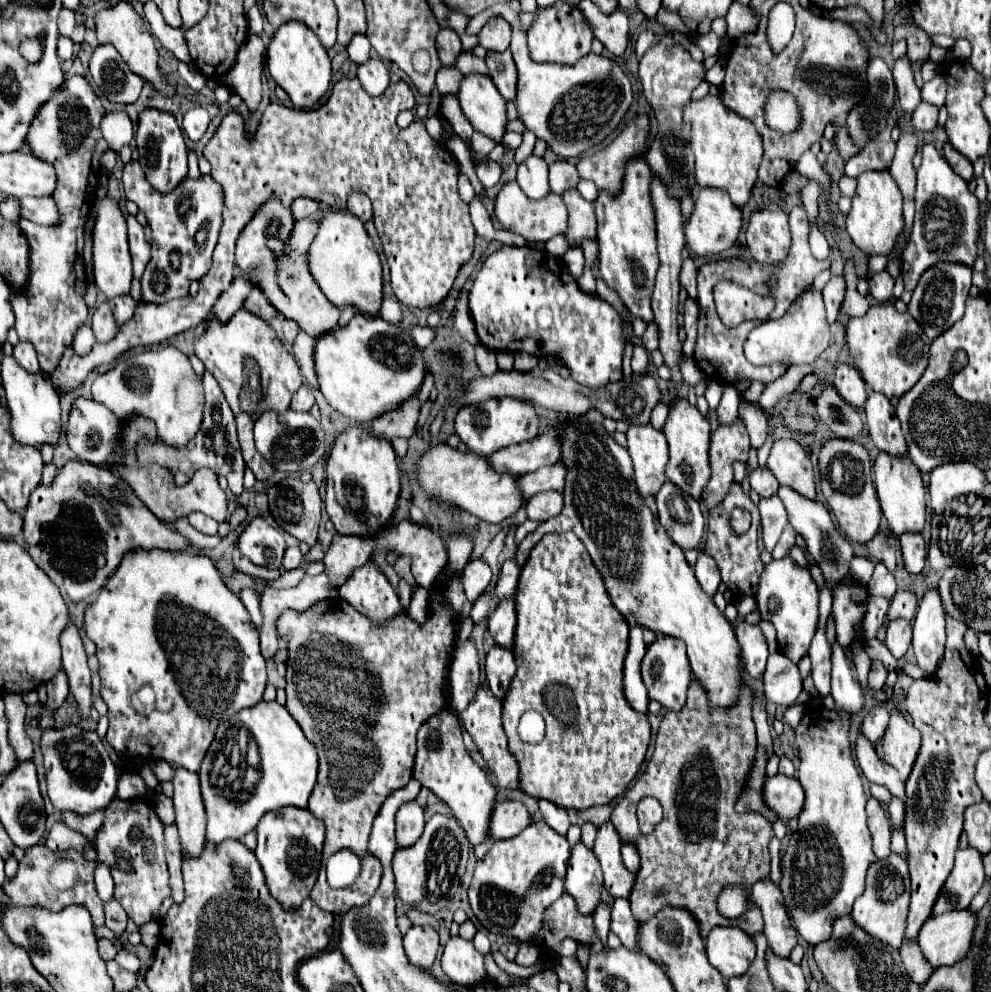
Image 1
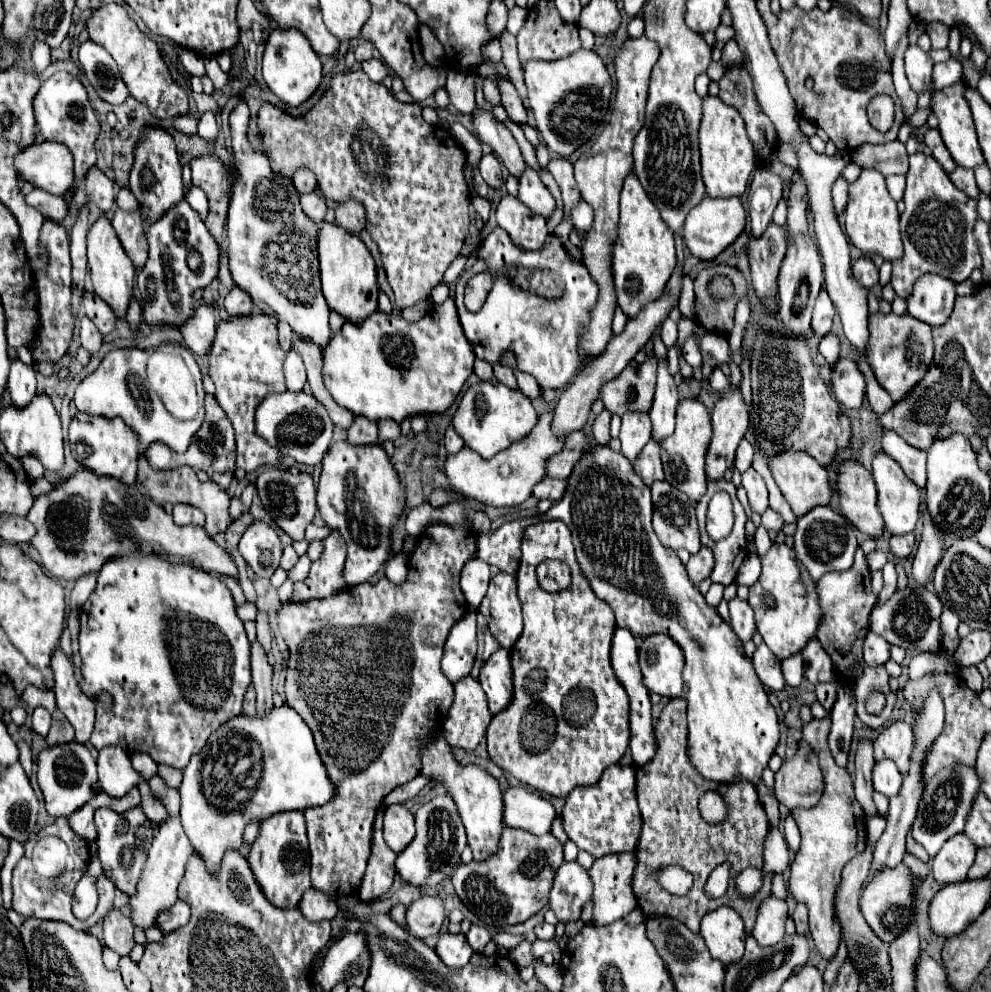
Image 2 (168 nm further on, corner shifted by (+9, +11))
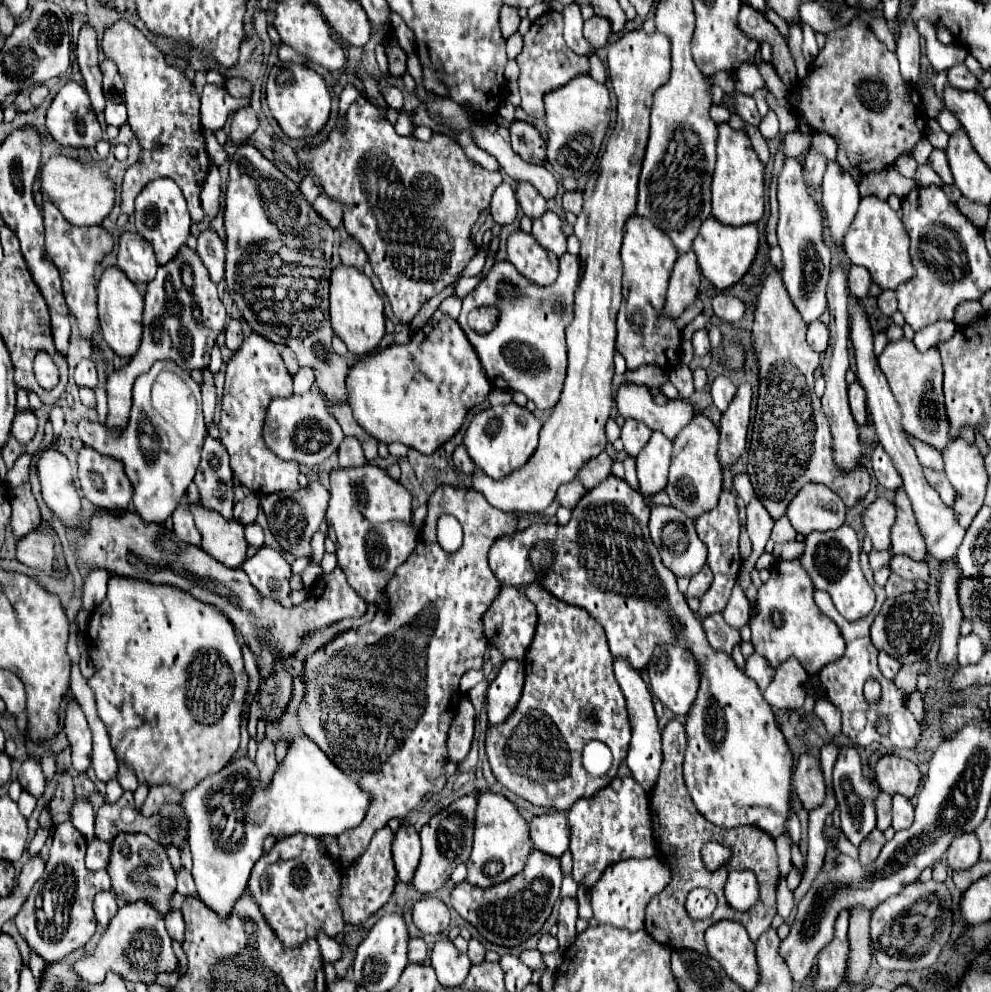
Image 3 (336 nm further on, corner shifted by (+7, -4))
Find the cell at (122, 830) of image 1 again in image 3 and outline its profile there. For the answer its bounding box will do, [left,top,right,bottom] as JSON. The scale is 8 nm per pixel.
[108,833,176,917]

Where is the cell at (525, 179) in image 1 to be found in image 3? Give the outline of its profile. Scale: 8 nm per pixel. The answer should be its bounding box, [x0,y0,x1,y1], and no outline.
[532,213,566,257]

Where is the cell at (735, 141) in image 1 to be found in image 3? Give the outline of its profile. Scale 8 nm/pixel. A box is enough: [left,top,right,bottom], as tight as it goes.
[712,123,764,225]

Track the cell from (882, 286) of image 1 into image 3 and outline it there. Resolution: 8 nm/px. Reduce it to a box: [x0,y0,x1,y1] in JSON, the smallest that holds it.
[848,265,872,299]

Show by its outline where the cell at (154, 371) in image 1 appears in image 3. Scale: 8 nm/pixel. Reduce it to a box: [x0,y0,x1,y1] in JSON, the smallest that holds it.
[78,363,204,523]

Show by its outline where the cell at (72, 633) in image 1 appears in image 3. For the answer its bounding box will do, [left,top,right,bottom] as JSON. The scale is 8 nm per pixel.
[64,701,92,773]

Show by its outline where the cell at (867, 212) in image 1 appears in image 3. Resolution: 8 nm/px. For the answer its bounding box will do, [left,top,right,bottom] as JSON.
[844,197,916,289]

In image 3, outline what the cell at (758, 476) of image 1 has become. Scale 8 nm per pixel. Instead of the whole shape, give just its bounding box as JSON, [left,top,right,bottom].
[741,497,774,573]

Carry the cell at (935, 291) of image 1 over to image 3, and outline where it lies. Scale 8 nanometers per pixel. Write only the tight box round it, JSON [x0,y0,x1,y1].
[912,321,956,351]

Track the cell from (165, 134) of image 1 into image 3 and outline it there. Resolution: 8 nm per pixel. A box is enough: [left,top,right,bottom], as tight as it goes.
[136,179,190,265]

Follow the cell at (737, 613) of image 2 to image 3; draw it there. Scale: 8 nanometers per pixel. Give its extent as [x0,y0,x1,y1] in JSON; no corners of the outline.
[724,583,750,629]

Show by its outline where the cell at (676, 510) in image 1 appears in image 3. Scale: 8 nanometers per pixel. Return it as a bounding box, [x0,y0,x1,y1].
[650,505,706,577]

